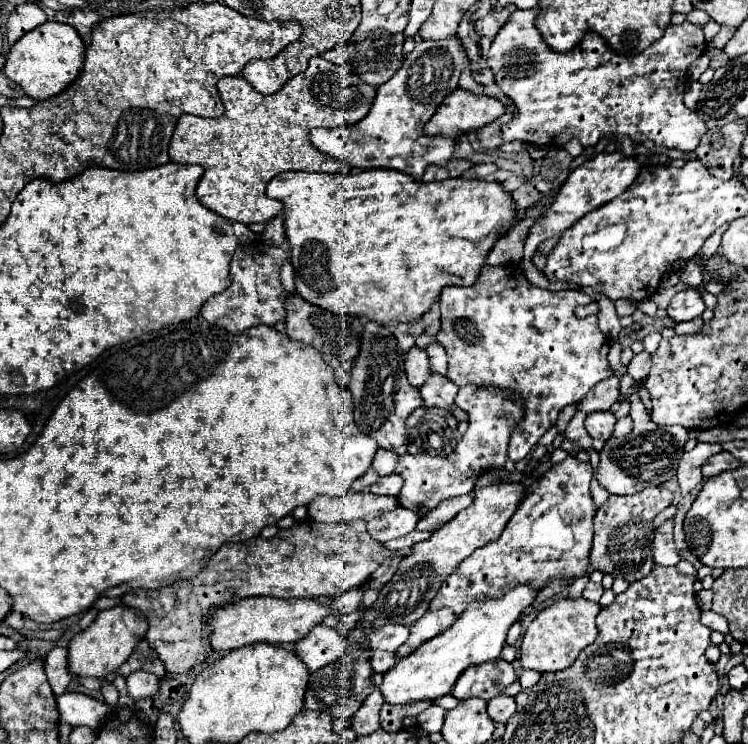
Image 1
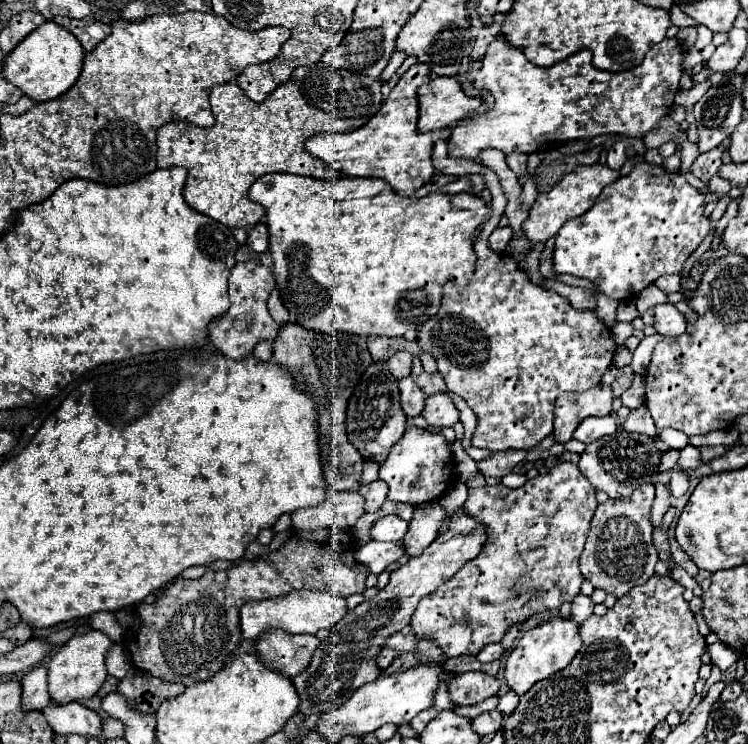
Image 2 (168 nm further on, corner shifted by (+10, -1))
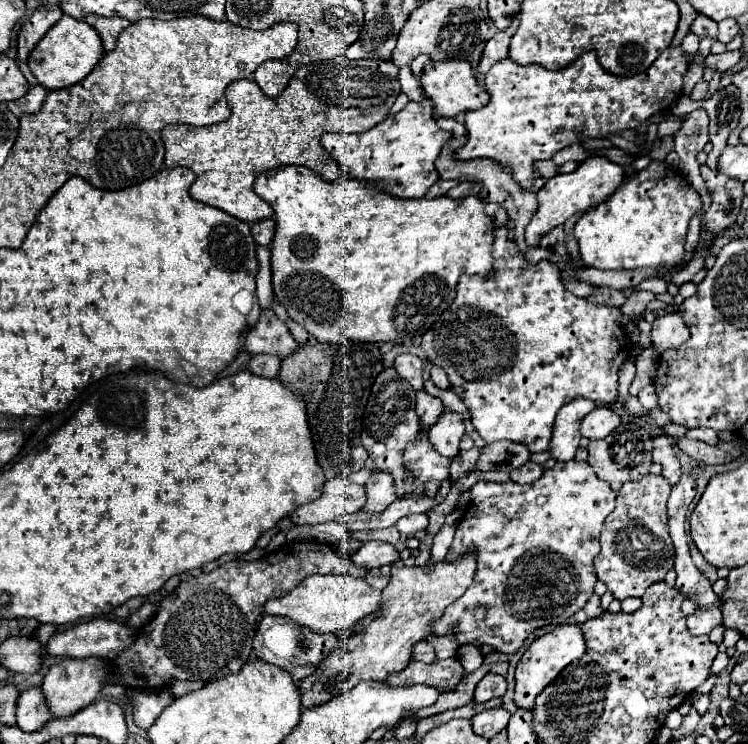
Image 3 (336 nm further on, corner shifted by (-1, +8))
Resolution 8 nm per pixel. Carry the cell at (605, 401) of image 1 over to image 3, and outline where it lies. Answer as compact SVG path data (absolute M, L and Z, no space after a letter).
M577 398L559 410L559 416L553 426L551 436L551 458L553 460L571 460L579 446L581 420L595 408L595 402Z

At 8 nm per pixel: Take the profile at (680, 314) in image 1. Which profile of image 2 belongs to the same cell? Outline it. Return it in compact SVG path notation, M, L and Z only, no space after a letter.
M662 303L654 307L654 327L664 337L682 335L686 329L684 315L672 303Z

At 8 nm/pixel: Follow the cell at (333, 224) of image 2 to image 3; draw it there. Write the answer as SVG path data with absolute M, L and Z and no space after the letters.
M279 166L257 176L253 190L261 196L275 212L275 236L271 242L271 270L273 270L273 294L279 304L285 306L291 320L301 324L315 340L321 344L345 344L345 342L391 342L405 344L413 338L423 336L427 328L453 304L455 288L461 274L487 274L493 268L493 218L485 214L485 204L477 196L467 196L463 200L453 200L449 196L439 196L433 200L403 200L377 190L367 182L338 178L335 182L323 182L313 170L305 166Z

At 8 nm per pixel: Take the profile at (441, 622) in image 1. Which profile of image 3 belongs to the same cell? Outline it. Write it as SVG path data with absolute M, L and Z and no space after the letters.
M457 658L449 660L435 660L433 664L423 664L417 660L411 660L411 664L401 670L391 674L385 684L391 686L407 686L407 684L431 684L439 688L439 692L449 692L455 690L463 676L463 666L459 664Z

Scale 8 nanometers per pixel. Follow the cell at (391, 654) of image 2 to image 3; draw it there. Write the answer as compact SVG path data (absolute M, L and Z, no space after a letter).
M419 642L419 644L415 646L415 660L421 660L421 662L431 664L435 658L437 658L437 656L435 656L435 648L431 648L431 644Z

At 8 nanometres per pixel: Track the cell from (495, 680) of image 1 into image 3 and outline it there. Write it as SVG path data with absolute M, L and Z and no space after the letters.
M487 674L481 678L481 682L475 688L475 702L487 702L491 698L501 698L507 690L507 680L499 674Z

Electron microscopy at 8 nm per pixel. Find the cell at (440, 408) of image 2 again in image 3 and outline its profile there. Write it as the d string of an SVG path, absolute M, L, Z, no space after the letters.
M445 412L439 418L439 422L429 430L429 440L439 454L455 458L459 454L459 442L463 432L465 432L463 416L457 412Z

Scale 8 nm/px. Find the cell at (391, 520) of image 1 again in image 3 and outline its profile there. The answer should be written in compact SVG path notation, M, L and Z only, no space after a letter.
M411 514L411 516L405 516L401 518L395 528L405 534L405 536L415 536L417 532L425 530L429 526L429 516L427 514Z

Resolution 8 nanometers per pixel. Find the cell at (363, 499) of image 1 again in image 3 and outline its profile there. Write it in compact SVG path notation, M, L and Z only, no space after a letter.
M331 478L323 486L323 494L309 504L295 510L289 520L293 524L321 524L359 512L365 504L365 488L353 484L349 478Z

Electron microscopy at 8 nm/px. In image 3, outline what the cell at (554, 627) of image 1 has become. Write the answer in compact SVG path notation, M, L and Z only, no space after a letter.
M579 624L557 626L553 632L533 640L531 646L527 648L527 652L523 654L521 662L515 668L515 698L513 700L515 700L517 708L531 710L539 692L543 692L543 688L547 684L551 684L565 666L569 666L573 660L581 658L583 654L585 654L585 640L583 640L583 632L581 632Z

